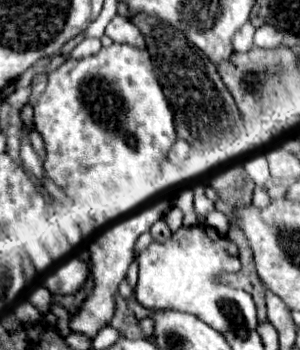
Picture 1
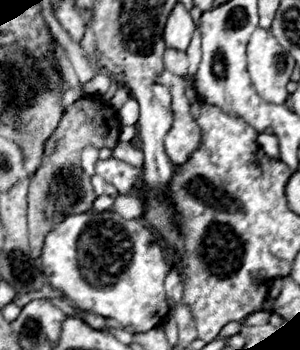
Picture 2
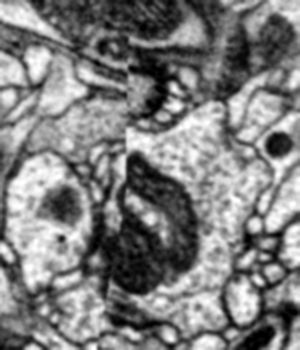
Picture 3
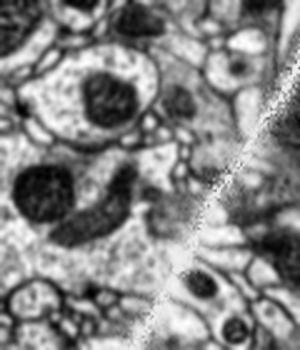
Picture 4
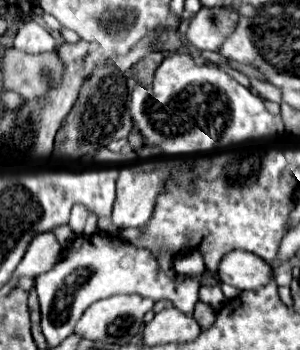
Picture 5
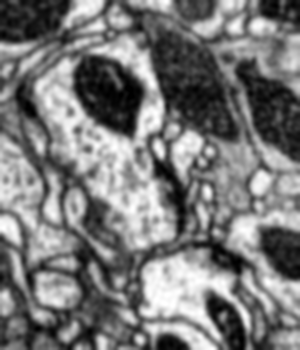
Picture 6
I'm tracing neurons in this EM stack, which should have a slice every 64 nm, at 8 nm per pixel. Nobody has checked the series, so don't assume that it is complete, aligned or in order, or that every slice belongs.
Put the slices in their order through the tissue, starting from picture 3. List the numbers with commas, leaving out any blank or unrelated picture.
3, 4, 2, 5, 6, 1

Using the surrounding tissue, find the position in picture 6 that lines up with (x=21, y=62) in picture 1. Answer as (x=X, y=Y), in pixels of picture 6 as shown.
(x=21, y=49)

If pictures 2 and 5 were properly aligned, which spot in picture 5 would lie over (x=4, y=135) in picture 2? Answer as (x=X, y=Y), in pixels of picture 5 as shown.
(x=25, y=101)

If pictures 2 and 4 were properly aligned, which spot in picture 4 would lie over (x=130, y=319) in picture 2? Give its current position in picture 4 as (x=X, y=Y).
(x=38, y=84)

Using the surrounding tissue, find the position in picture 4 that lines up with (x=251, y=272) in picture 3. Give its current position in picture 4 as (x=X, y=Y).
(x=60, y=303)

